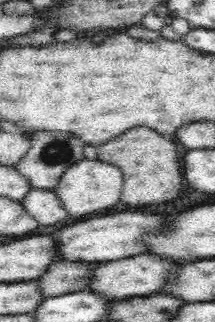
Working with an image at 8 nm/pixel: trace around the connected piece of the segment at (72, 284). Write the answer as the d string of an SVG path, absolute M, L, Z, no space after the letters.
M57 260L48 265L36 283L42 296L55 297L64 293L86 290L91 281L91 272L96 264L68 263Z

